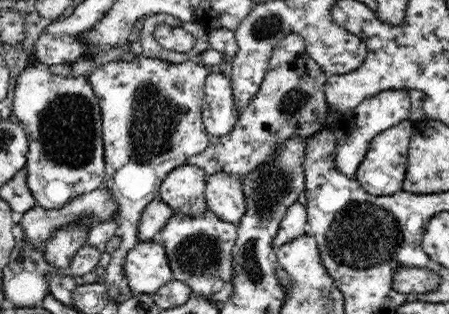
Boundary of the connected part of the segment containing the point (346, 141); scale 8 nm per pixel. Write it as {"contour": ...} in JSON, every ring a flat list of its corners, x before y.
{"contour":[[406,89,380,91,377,95,365,99,349,111,345,118,335,123,337,143,335,147,335,166,343,174,355,177,358,165,363,161,369,144,375,135,401,123,410,115,410,94]]}

